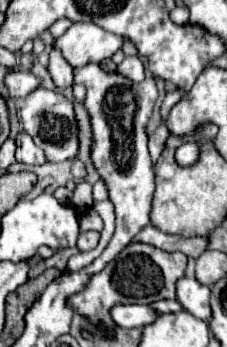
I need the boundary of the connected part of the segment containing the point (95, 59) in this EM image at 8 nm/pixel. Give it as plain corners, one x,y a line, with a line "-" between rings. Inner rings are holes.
73,23
61,37
55,39
53,47
61,51
65,61
77,69
87,63
101,63
121,49
123,37
101,29
95,23

